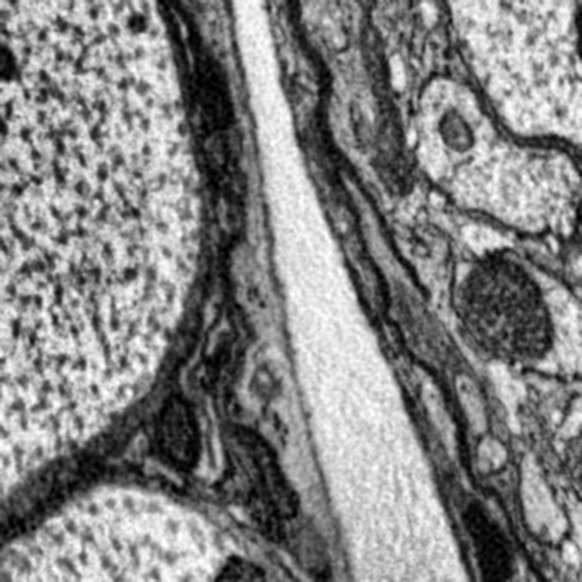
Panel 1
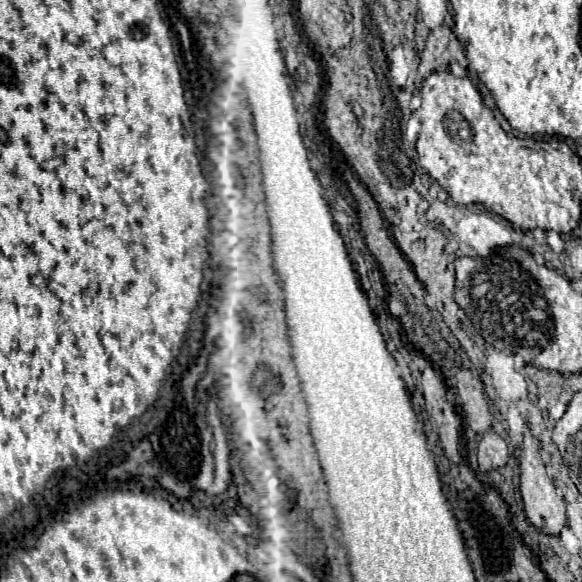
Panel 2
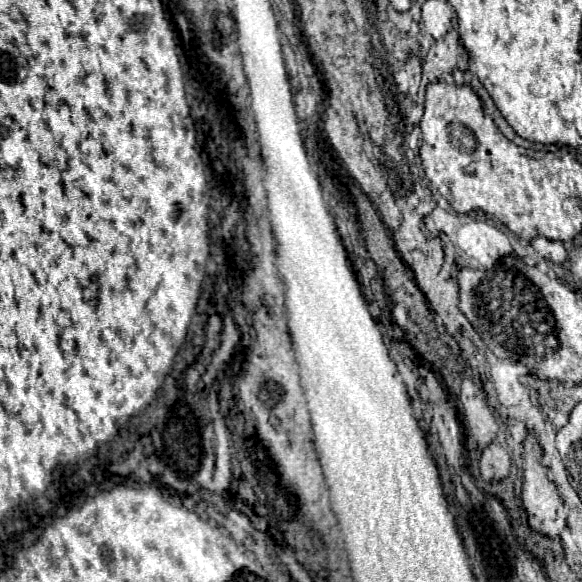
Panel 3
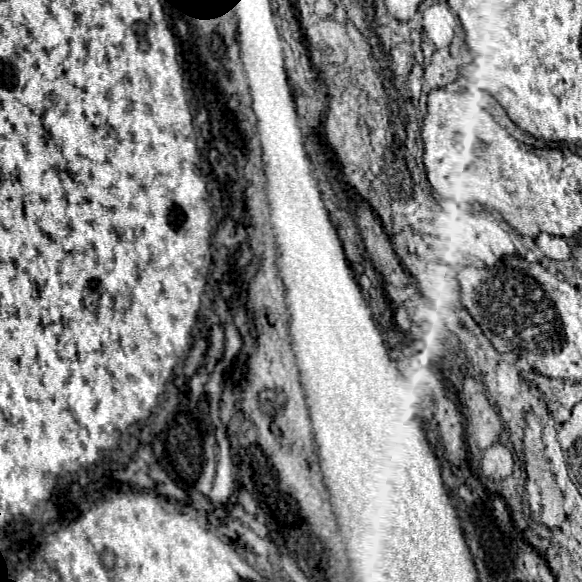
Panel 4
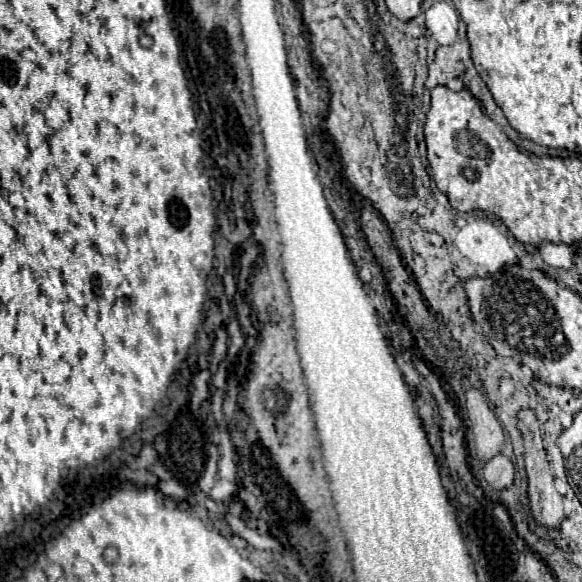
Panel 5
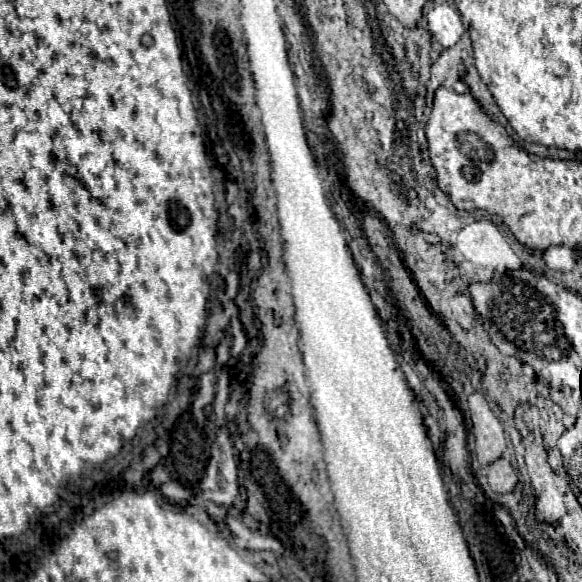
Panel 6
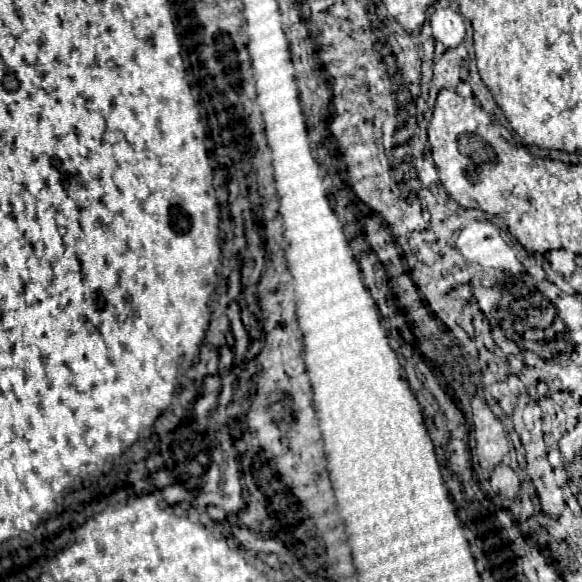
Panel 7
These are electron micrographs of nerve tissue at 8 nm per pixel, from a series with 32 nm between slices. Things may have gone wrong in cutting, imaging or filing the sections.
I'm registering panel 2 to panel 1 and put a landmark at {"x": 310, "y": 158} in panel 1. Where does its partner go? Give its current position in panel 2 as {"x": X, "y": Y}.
{"x": 309, "y": 151}

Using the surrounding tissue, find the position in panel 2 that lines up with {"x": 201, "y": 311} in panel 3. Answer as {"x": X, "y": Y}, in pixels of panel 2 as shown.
{"x": 203, "y": 318}

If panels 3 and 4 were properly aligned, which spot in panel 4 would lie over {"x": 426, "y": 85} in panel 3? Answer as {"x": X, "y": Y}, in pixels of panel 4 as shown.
{"x": 426, "y": 90}

